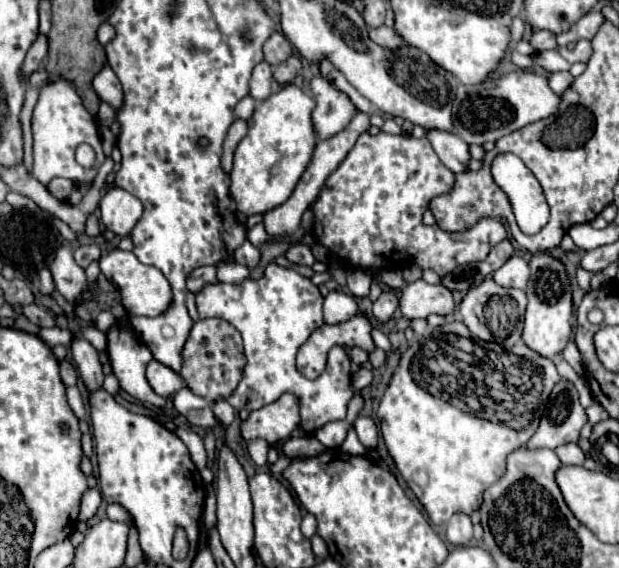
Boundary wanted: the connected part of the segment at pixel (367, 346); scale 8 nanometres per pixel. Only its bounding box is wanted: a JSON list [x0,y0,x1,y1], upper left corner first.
[296,315,374,379]

